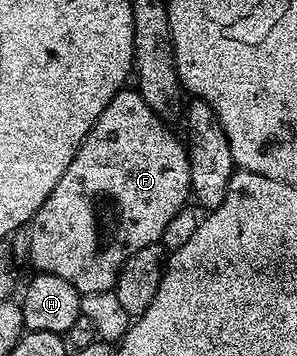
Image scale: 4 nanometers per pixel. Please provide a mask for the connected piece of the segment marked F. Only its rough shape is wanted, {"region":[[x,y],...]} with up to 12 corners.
{"region":[[125,88],[27,227],[106,293],[189,205],[188,151]]}

